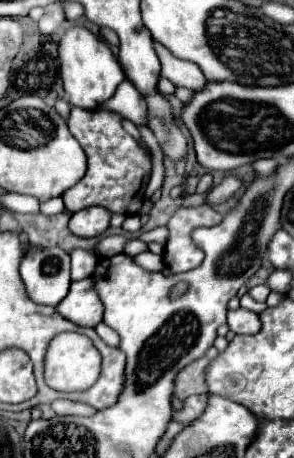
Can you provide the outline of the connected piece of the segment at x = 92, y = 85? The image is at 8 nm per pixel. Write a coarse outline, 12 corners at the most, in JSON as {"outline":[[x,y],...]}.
{"outline":[[83,26],[63,32],[67,100],[93,110],[125,74],[107,42]]}

